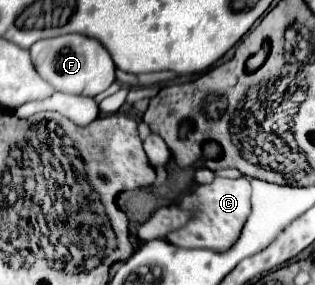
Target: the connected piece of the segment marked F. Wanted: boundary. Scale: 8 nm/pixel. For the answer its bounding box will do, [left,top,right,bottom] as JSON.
[30,35,116,97]

